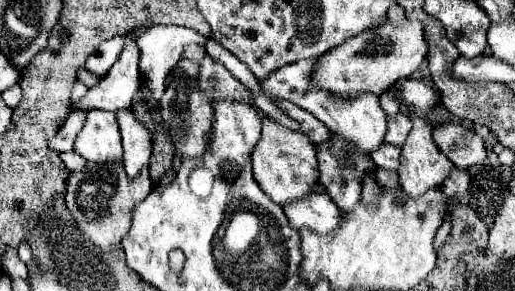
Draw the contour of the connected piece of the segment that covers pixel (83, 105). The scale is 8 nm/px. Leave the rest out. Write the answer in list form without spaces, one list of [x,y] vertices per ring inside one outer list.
[[[128,42],[124,52],[120,54],[118,62],[114,62],[112,70],[88,90],[86,98],[80,104],[74,104],[74,110],[128,110],[132,104],[134,94],[140,88],[140,72],[138,72],[138,58],[140,48],[136,42]]]

